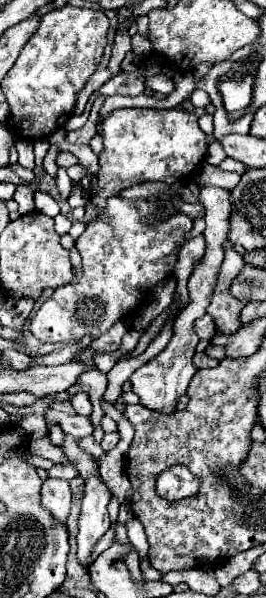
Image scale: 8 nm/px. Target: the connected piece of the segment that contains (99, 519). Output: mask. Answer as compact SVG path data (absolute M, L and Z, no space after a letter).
M93 473L85 479L85 497L79 515L79 535L77 535L77 559L81 565L89 565L89 555L99 541L99 537L109 529L109 513L107 505L111 501L111 491L99 477Z

